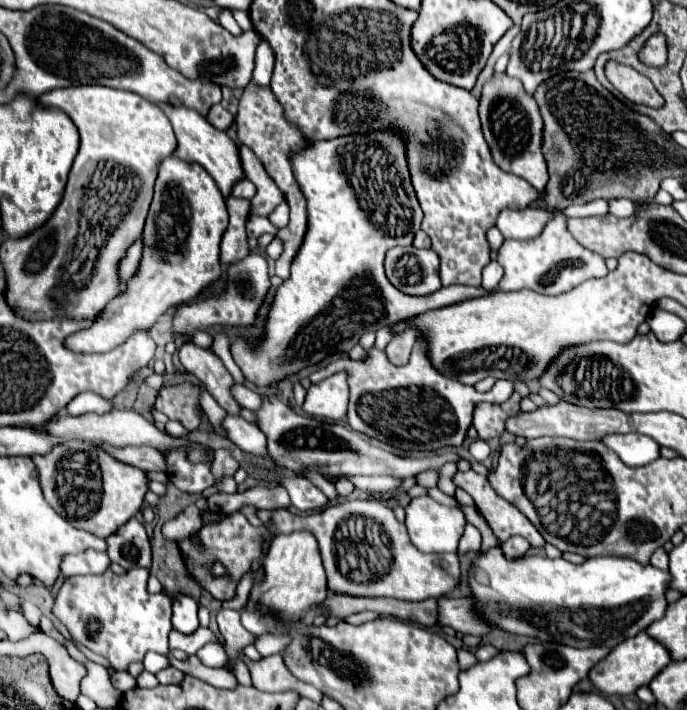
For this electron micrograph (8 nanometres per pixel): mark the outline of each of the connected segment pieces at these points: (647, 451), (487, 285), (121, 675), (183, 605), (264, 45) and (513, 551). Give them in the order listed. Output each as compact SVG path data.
M614 433L614 435L604 435L600 441L608 449L612 449L626 465L632 465L632 467L652 463L654 459L660 457L658 453L660 445L640 433L626 433L626 435Z
M490 261L490 263L484 267L484 271L482 271L482 285L480 285L480 287L486 289L486 291L494 291L494 289L498 287L502 275L504 275L504 271L502 271L502 267L498 265L498 261Z
M114 671L112 677L110 677L110 681L120 691L130 691L130 689L136 687L136 679L128 671Z
M180 595L174 599L174 615L172 625L176 631L190 635L198 629L198 601L190 595Z
M262 39L256 49L256 67L254 67L252 81L260 83L260 85L270 85L272 69L274 69L274 51L268 45L268 41Z
M516 535L516 537L510 537L508 541L504 541L504 543L502 543L502 549L504 549L504 553L506 553L508 557L522 557L522 555L526 555L526 551L530 549L530 543L528 543L524 537Z

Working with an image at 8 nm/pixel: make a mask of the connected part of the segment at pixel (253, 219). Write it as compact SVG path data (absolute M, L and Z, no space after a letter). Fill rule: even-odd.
M252 215L248 218L246 232L248 238L259 238L264 233L276 235L278 233L278 227L272 225L266 217Z

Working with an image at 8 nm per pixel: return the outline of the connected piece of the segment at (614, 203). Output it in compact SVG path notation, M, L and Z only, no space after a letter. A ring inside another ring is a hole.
M612 199L610 201L610 215L614 217L632 217L636 213L636 203L630 199Z

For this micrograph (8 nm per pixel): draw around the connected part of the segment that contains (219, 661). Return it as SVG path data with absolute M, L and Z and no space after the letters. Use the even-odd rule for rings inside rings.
M210 643L210 649L200 649L196 653L196 657L206 665L206 667L226 667L228 665L228 655L222 649L222 645Z

